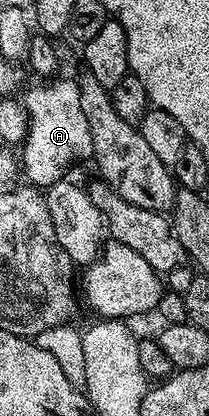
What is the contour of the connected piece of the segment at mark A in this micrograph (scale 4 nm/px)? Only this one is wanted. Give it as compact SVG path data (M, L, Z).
M72 80L63 83L62 93L32 89L22 96L22 103L28 111L28 131L20 149L20 165L30 185L47 189L54 182L63 180L76 161L89 158L93 151L90 127L83 114L80 87Z

